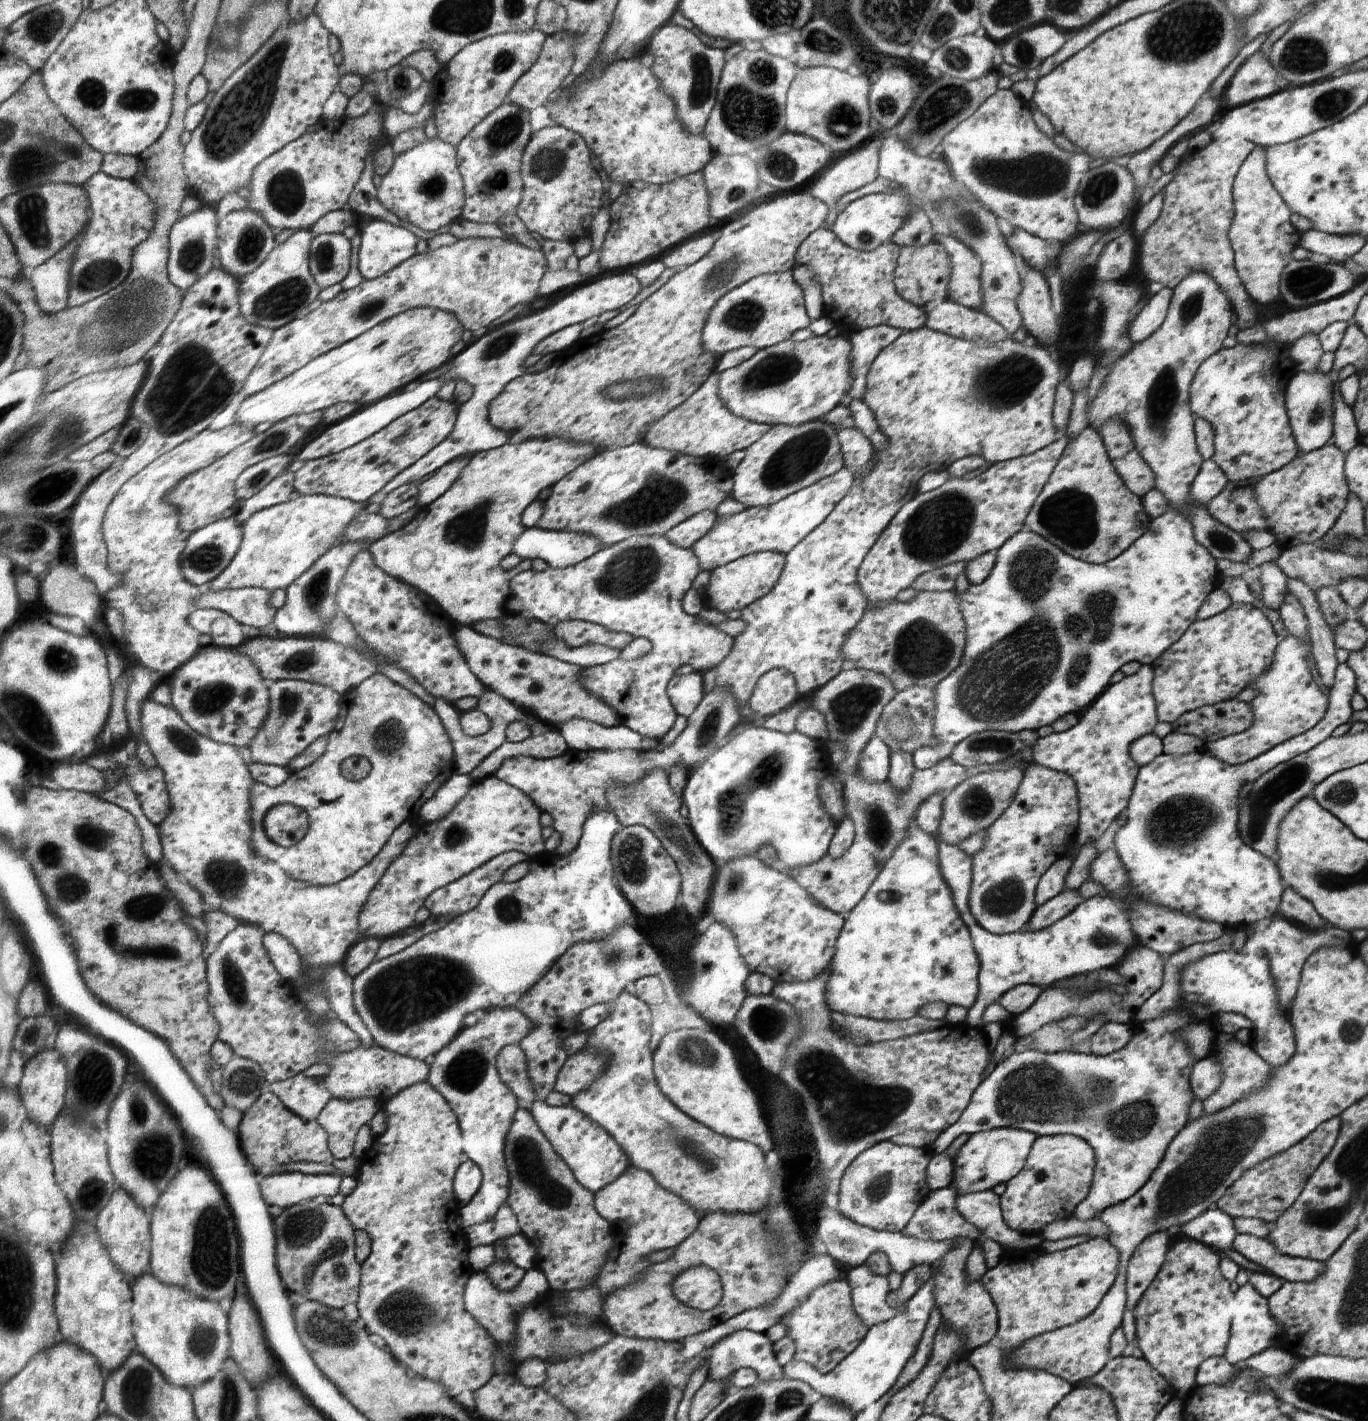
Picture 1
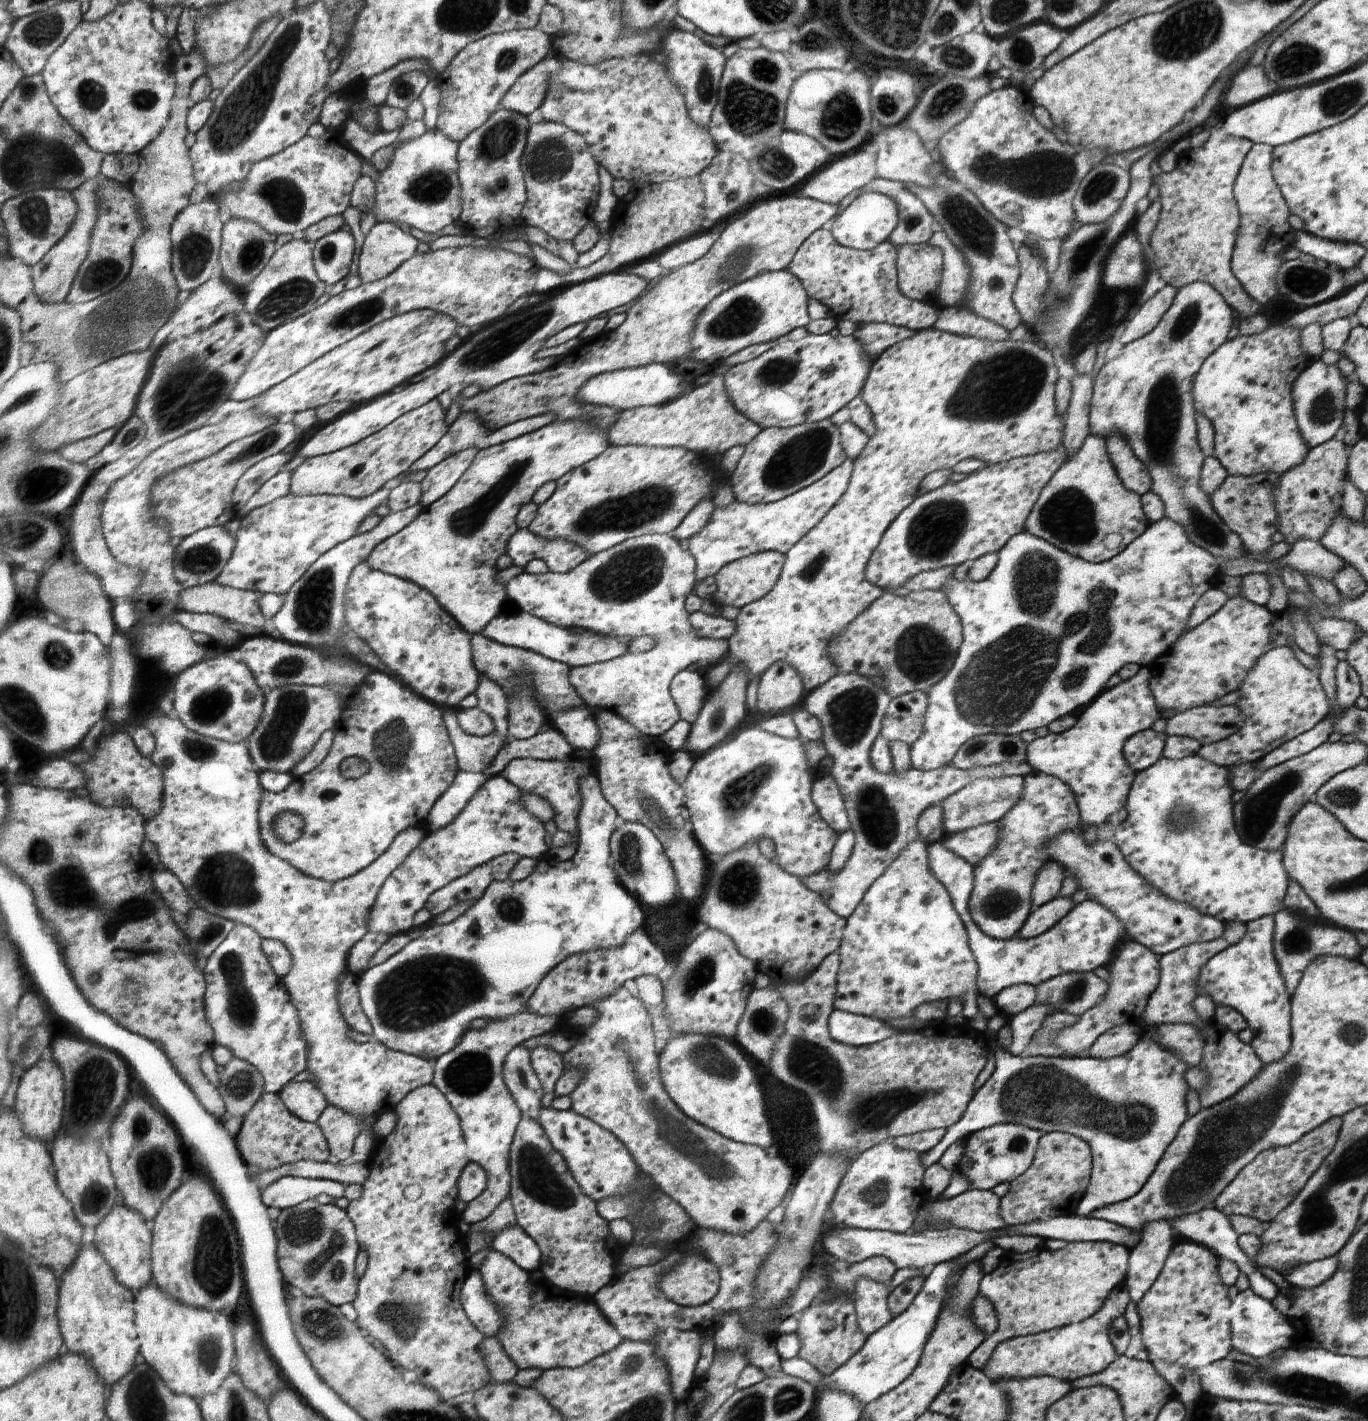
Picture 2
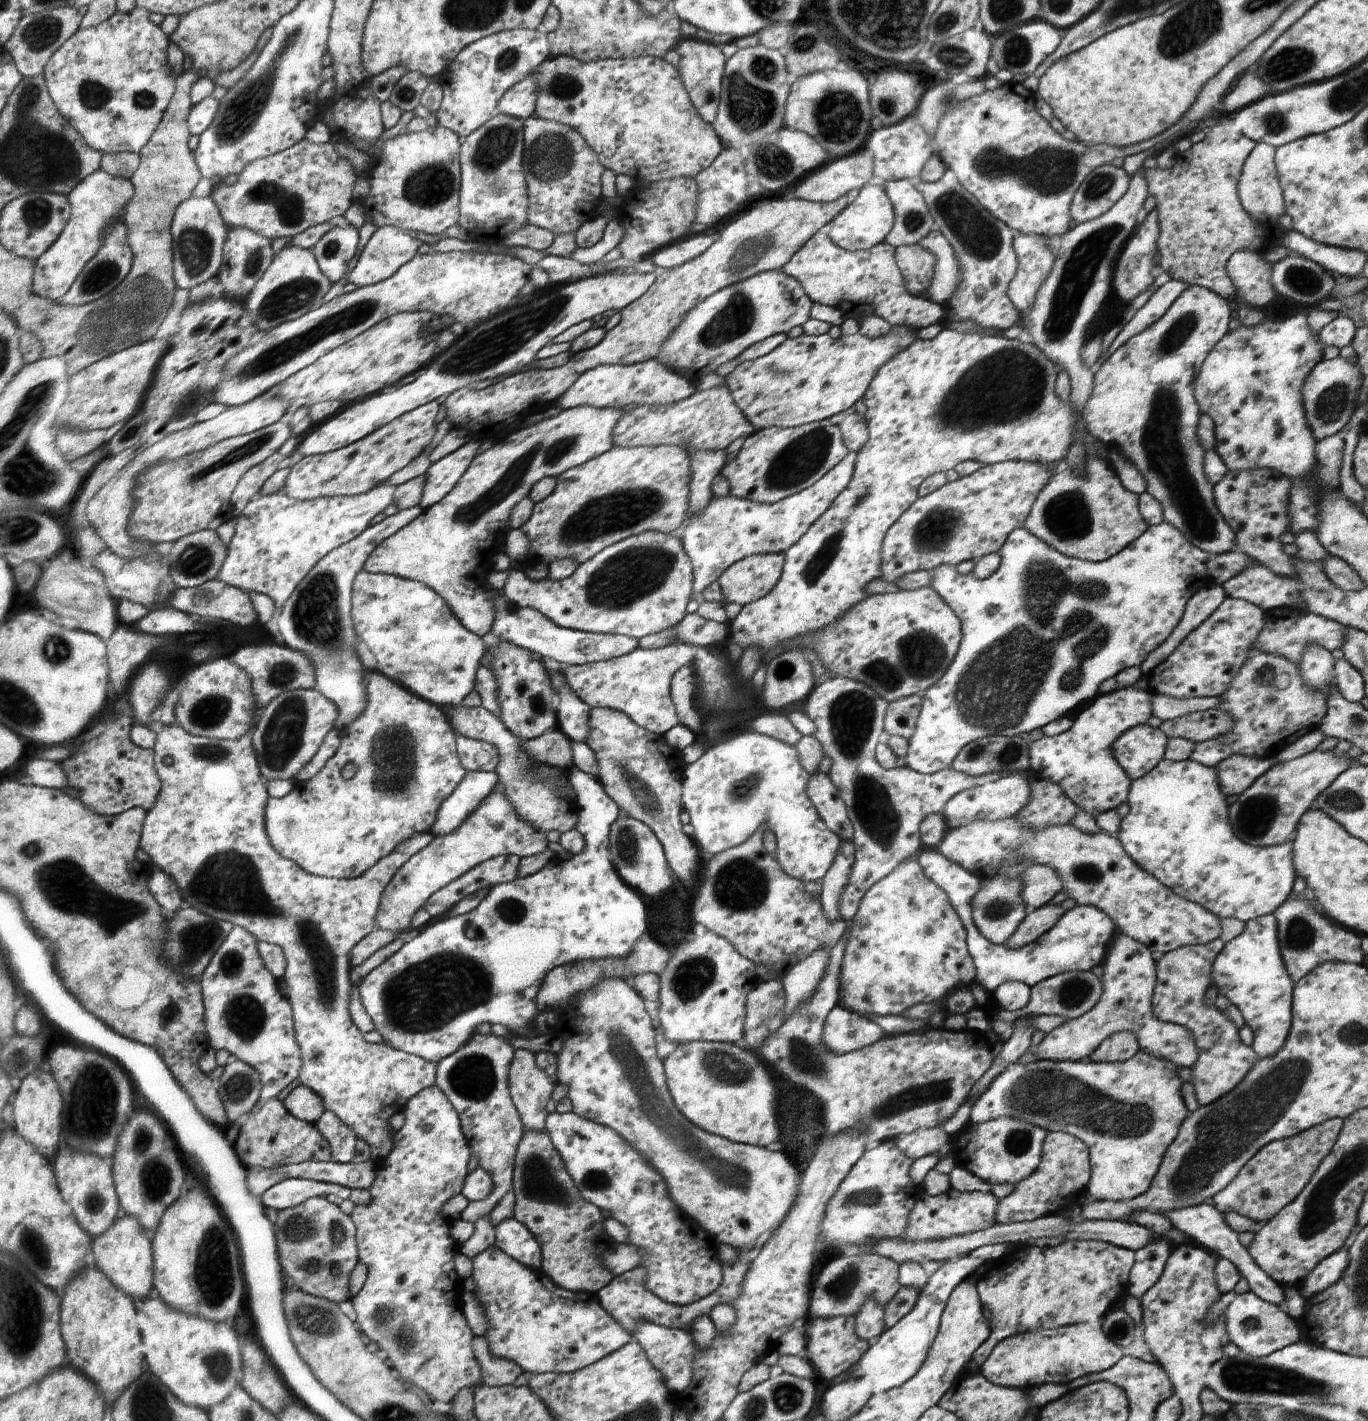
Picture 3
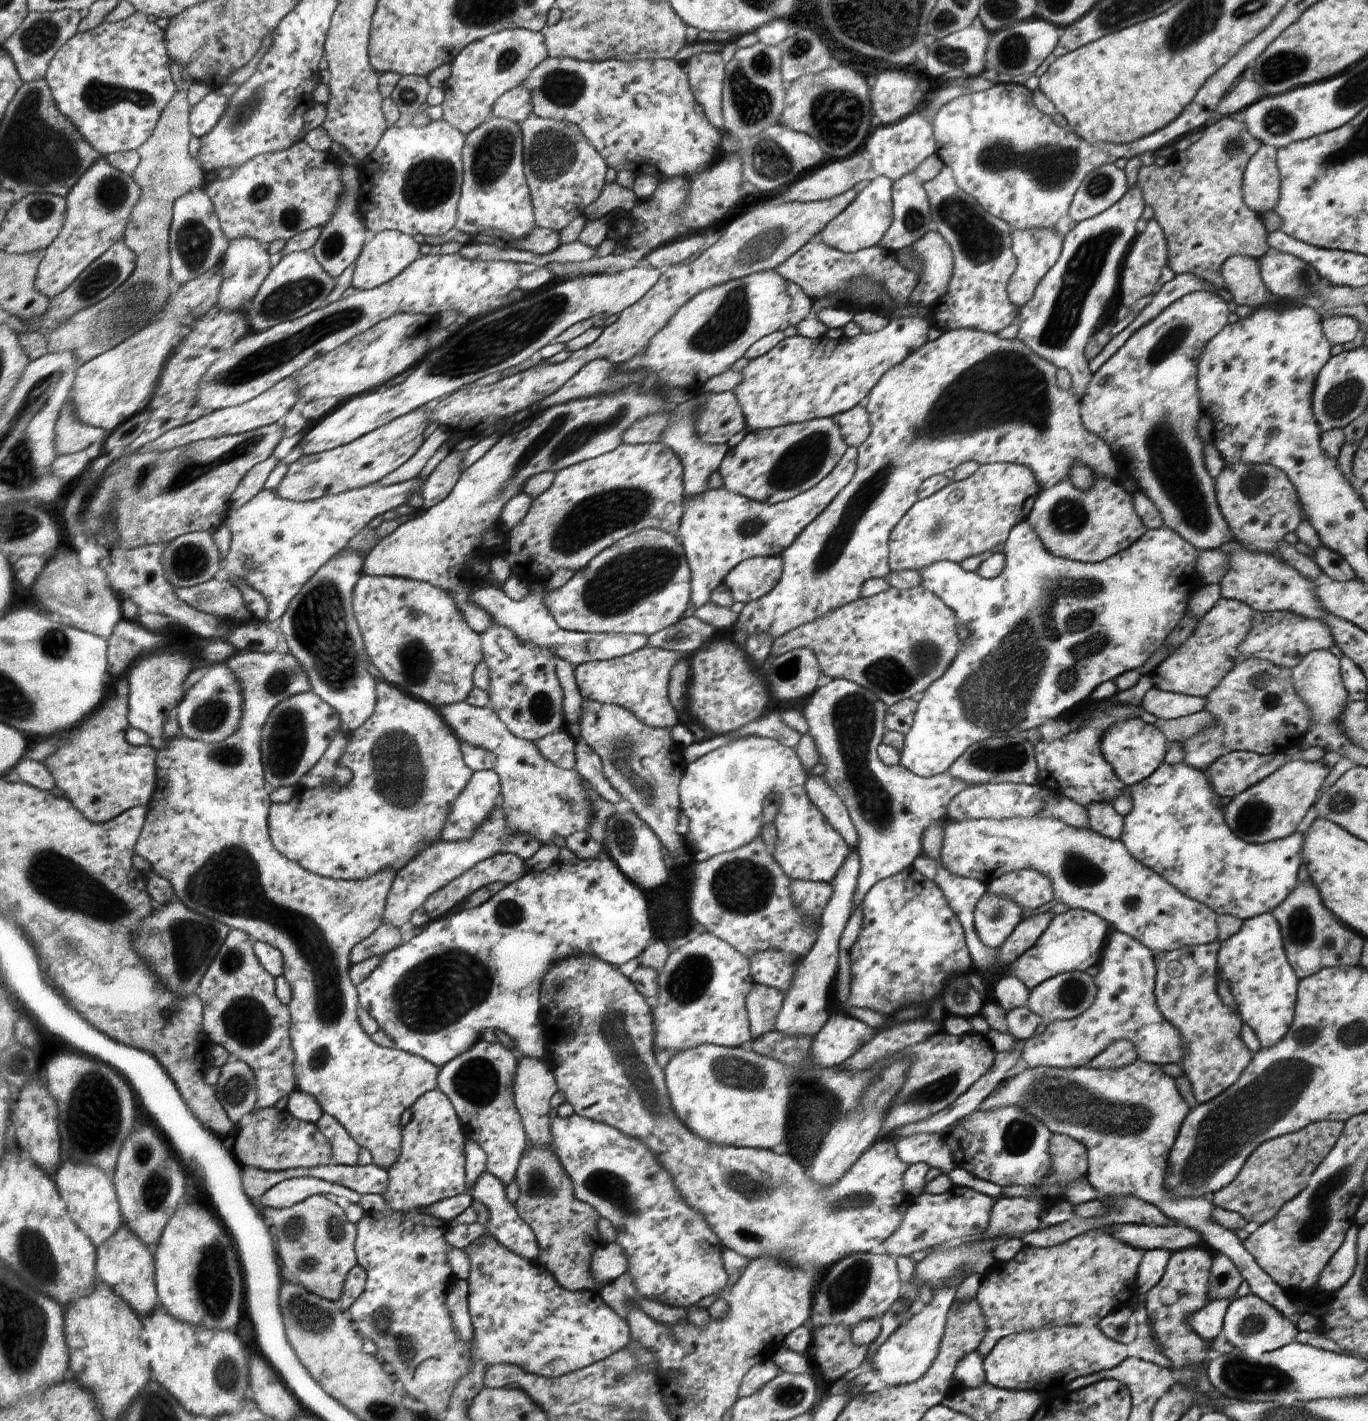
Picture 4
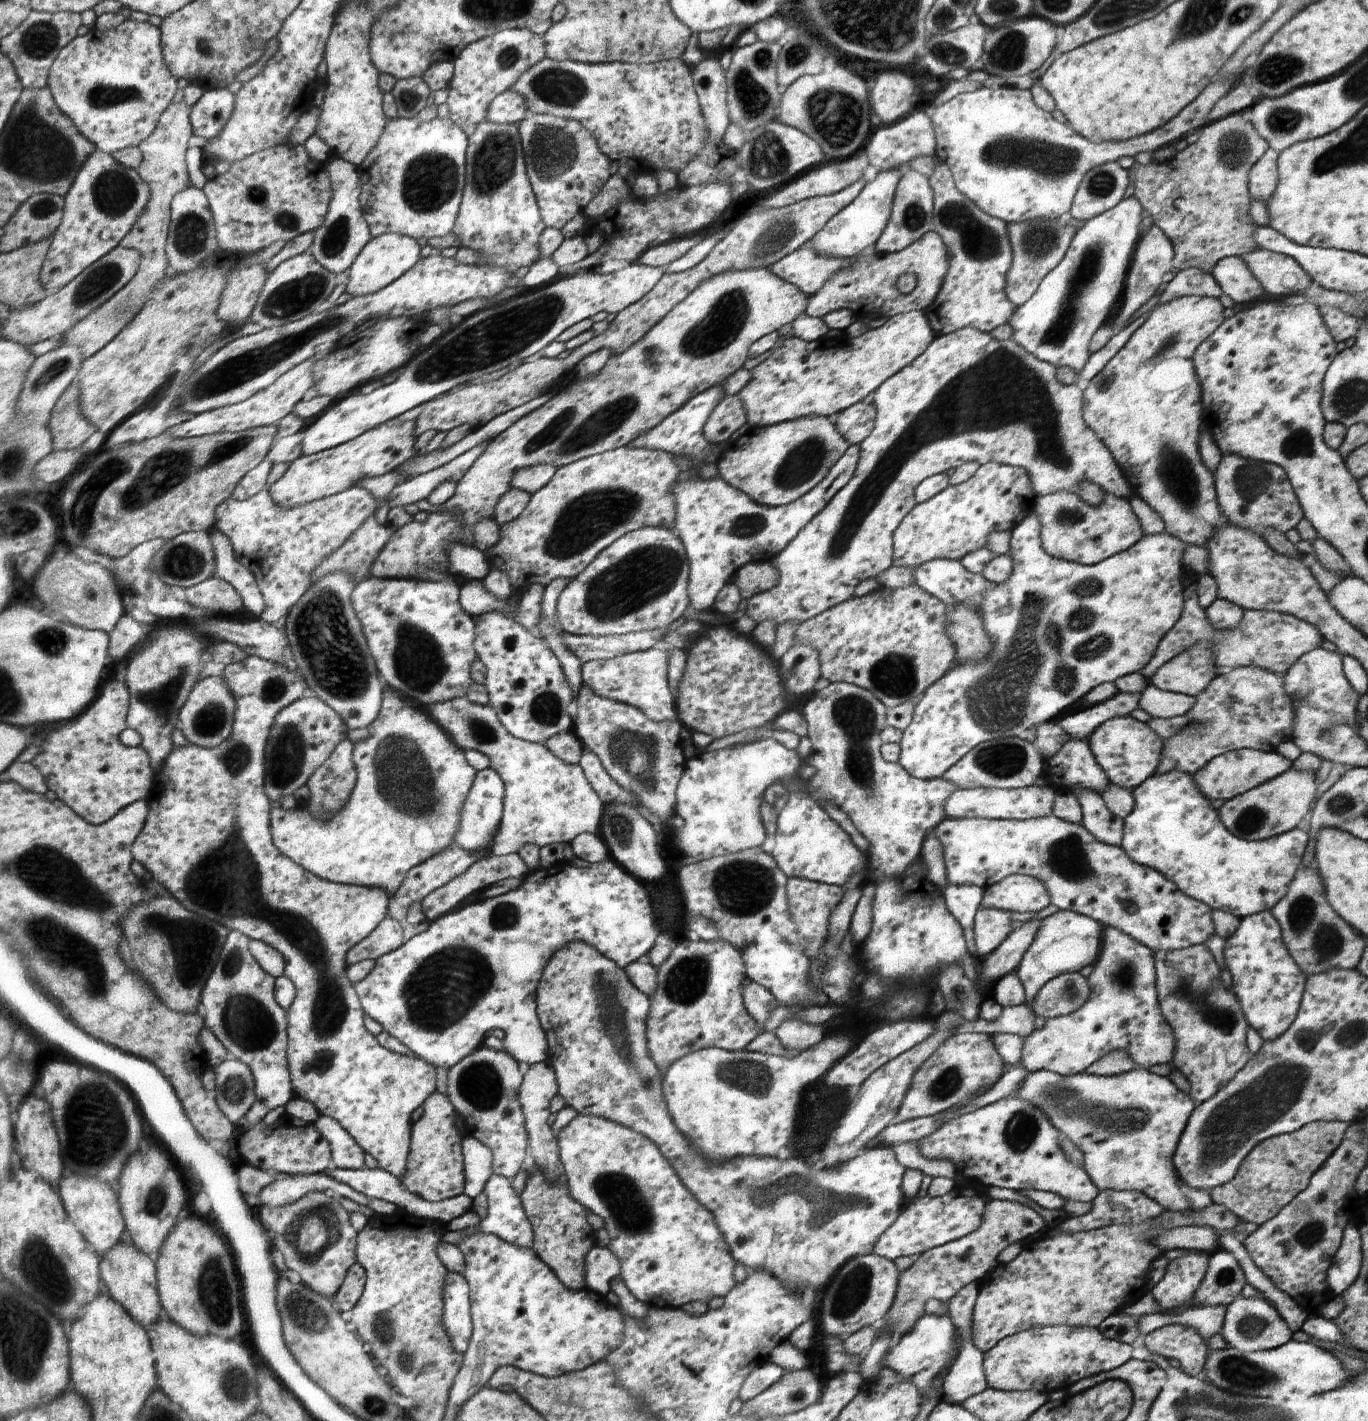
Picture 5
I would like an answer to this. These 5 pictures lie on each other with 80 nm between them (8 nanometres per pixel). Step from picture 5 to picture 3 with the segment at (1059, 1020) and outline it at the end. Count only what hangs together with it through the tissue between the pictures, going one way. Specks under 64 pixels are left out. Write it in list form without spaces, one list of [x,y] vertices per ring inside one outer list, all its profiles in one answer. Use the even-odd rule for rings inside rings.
[[[1117,932],[1108,948],[1106,958],[1103,958],[1101,965],[1104,974],[1101,978],[1103,991],[1100,1000],[1082,1016],[1075,1019],[1068,1019],[1064,1024],[1045,1034],[1044,1039],[1033,1050],[1038,1060],[1046,1059],[1051,1061],[1079,1061],[1089,1058],[1090,1054],[1096,1050],[1096,1047],[1111,1034],[1120,1031],[1130,1031],[1136,1035],[1140,1051],[1146,1051],[1161,1059],[1174,1063],[1178,1067],[1194,1066],[1198,1060],[1199,1052],[1191,1032],[1185,1026],[1174,1023],[1165,1023],[1157,1019],[1152,1012],[1153,990],[1157,983],[1156,961],[1157,956],[1141,942],[1130,938],[1122,932]]]

